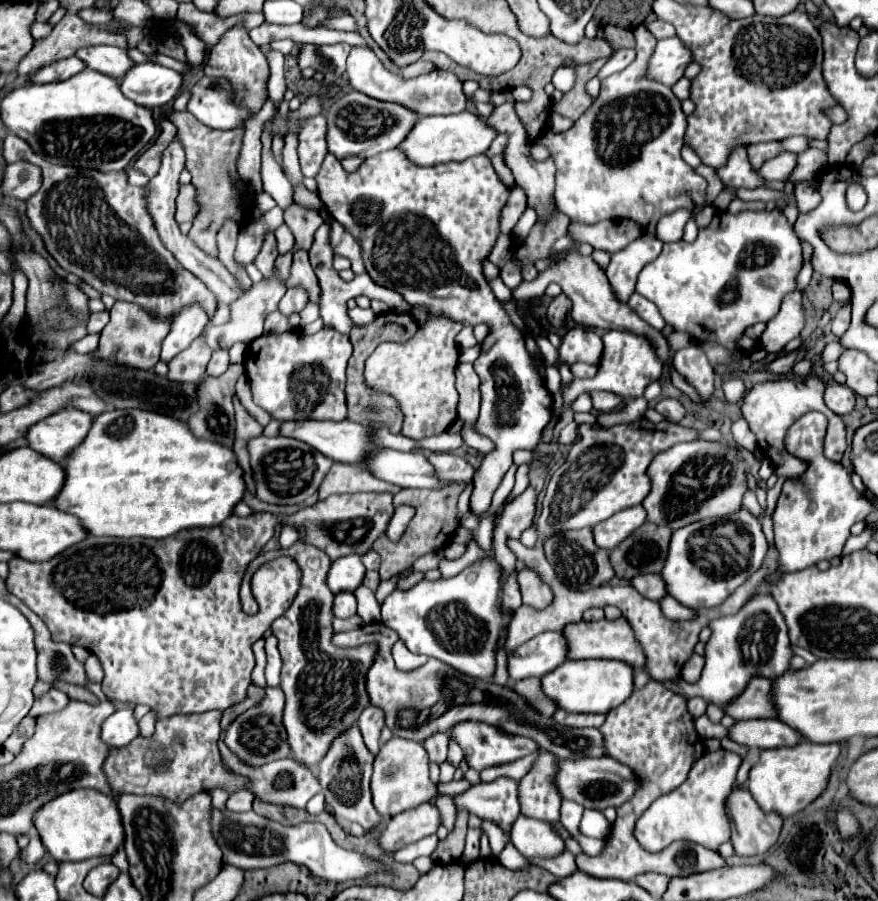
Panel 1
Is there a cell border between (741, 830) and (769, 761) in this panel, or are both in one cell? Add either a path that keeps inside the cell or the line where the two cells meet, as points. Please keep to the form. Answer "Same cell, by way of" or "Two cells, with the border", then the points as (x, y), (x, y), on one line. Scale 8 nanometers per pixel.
Two cells, with the border (744, 786), (748, 789), (748, 792), (750, 792), (752, 798), (759, 804), (759, 807), (765, 813), (779, 814), (785, 821)

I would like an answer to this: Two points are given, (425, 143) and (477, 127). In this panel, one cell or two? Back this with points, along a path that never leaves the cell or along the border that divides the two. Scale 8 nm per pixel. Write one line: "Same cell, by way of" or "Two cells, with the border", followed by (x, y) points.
Same cell, by way of (449, 123)

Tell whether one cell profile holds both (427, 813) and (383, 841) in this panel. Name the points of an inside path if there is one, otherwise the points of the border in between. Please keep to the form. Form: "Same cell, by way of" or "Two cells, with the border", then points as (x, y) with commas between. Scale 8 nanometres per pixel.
Same cell, by way of (405, 829)

